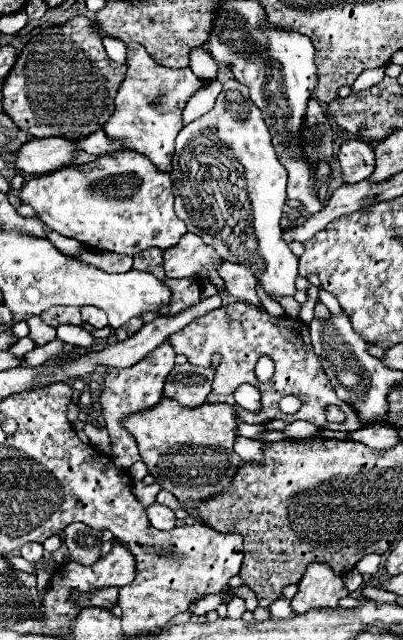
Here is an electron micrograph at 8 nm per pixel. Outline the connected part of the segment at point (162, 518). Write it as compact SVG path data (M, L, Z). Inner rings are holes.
M157 502L147 508L147 518L149 518L151 526L155 526L157 530L171 530L177 522L173 510L163 504L157 504Z

